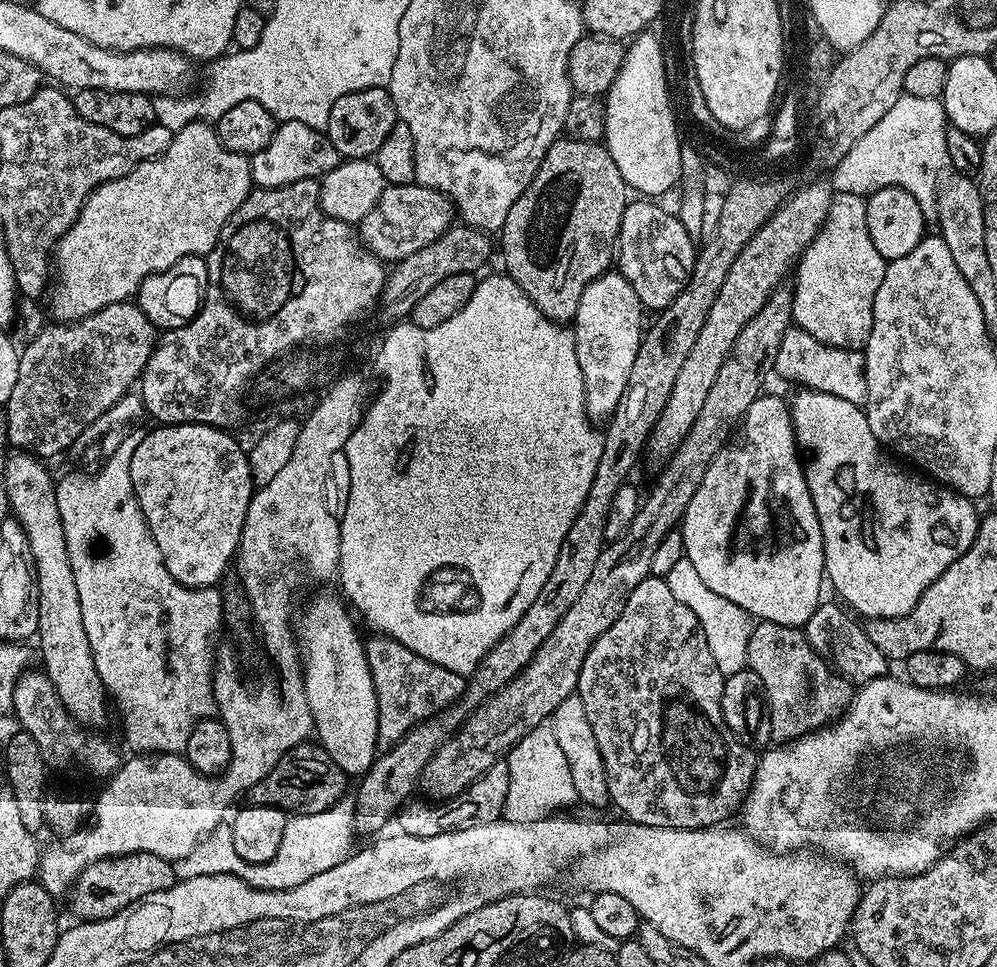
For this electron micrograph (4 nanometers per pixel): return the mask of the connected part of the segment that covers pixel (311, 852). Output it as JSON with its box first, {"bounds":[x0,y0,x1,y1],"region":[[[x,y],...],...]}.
{"bounds":[240,794,356,889],"region":[[[346,794],[342,799],[319,814],[291,815],[282,834],[282,843],[278,852],[270,862],[252,864],[244,859],[240,862],[240,872],[244,872],[244,881],[256,889],[292,889],[308,882],[312,877],[331,873],[338,865],[340,867],[347,861],[353,851],[353,842],[356,842],[356,800]]]}

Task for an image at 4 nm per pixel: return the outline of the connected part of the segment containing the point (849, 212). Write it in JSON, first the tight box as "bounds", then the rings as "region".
{"bounds":[792,192,886,349],"region":[[[841,192],[833,195],[832,205],[828,211],[826,222],[822,225],[819,234],[812,240],[811,246],[805,250],[794,268],[794,280],[796,276],[796,284],[794,283],[794,293],[792,295],[792,318],[795,327],[802,329],[807,334],[812,334],[818,342],[828,344],[830,347],[863,349],[870,338],[872,327],[874,326],[874,294],[878,294],[878,286],[882,286],[885,267],[886,261],[882,258],[882,254],[878,254],[878,249],[874,247],[874,242],[870,239],[870,230],[866,230],[865,197],[858,194],[850,194],[849,192]]]}

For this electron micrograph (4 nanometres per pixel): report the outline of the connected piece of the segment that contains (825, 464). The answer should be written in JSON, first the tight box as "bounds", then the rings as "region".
{"bounds":[791,390,981,620],"region":[[[809,390],[791,397],[796,446],[802,453],[804,477],[818,514],[824,543],[827,583],[857,617],[885,620],[910,614],[924,591],[974,542],[981,517],[971,499],[931,479],[911,476],[884,455],[885,449],[870,430],[867,411],[832,394]]]}

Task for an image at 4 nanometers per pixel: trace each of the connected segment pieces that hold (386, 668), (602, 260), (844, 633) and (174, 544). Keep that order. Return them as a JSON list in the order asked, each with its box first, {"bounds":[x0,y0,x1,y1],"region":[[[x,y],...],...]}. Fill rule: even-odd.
[{"bounds":[363,634,466,750],"region":[[[372,634],[369,637],[363,643],[370,677],[374,682],[374,693],[377,694],[377,749],[387,750],[399,744],[400,737],[406,732],[405,726],[435,717],[438,710],[461,699],[466,680],[464,676],[454,674],[454,670],[446,670],[446,666],[438,666],[438,662],[430,662],[414,654],[414,650],[406,650],[402,642],[394,642],[389,636]],[[400,708],[404,711],[401,716]]]},{"bounds":[498,138,630,322],"region":[[[573,138],[555,140],[550,146],[550,150],[546,150],[546,158],[542,158],[542,166],[538,166],[530,186],[526,186],[526,190],[518,198],[518,202],[514,202],[514,206],[510,206],[510,214],[506,214],[504,227],[498,233],[498,248],[499,251],[500,248],[504,251],[503,271],[511,280],[518,282],[518,286],[522,286],[522,290],[532,299],[534,306],[538,306],[538,310],[542,310],[545,318],[557,322],[575,321],[578,302],[582,302],[582,290],[586,290],[586,286],[590,286],[590,282],[594,278],[598,278],[603,272],[607,272],[613,267],[616,254],[616,239],[620,233],[622,214],[629,202],[630,189],[628,184],[623,180],[622,175],[619,174],[613,158],[611,158],[608,149],[603,143],[592,143]]]},{"bounds":[802,602,890,686],"region":[[[821,602],[814,614],[810,614],[808,621],[802,625],[803,634],[812,649],[828,661],[840,675],[851,680],[853,685],[863,686],[889,675],[890,661],[886,654],[882,654],[882,650],[878,650],[878,646],[874,646],[874,642],[870,642],[867,627],[847,607],[836,604]]]},{"bounds":[130,424,254,588],"region":[[[166,424],[153,427],[153,432],[141,435],[138,450],[130,458],[130,482],[134,482],[134,494],[138,498],[138,506],[150,526],[150,534],[154,534],[154,542],[158,542],[158,550],[162,550],[162,562],[172,577],[187,588],[210,588],[219,585],[224,571],[229,570],[240,547],[242,526],[246,522],[248,507],[252,501],[254,485],[252,483],[252,467],[248,465],[248,452],[231,435],[231,431],[213,428],[211,424]]]}]

